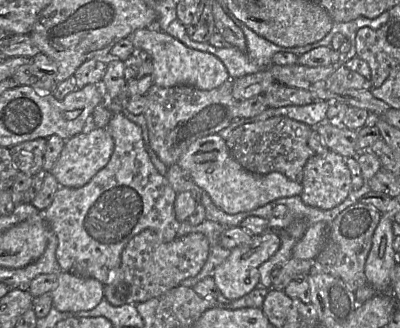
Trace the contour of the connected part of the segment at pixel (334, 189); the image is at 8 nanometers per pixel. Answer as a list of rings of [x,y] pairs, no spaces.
[[[330,150],[323,155],[314,154],[304,167],[301,185],[300,197],[305,205],[322,210],[329,210],[338,206],[352,190],[351,173],[346,166],[345,158]]]

